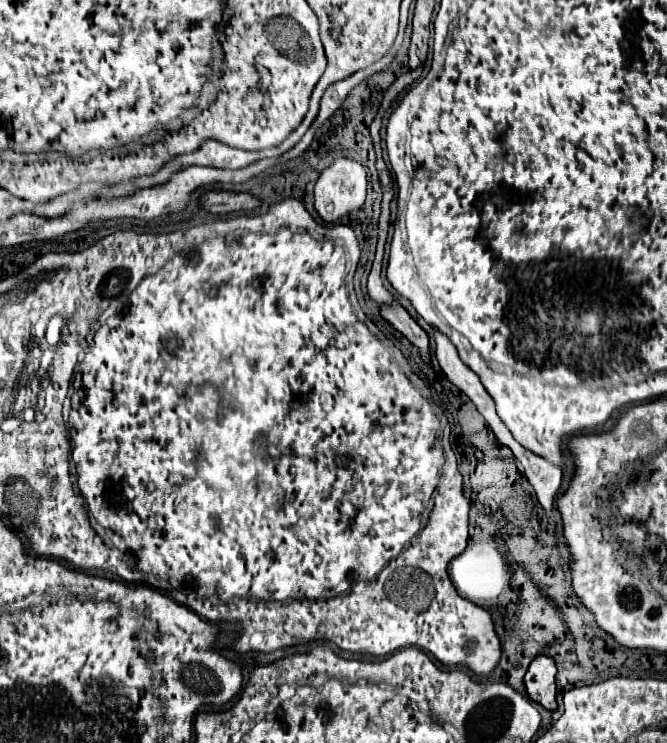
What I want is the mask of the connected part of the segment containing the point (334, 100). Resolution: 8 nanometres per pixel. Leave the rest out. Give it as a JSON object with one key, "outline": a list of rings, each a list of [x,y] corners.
{"outline":[[[358,72],[352,74],[352,78],[346,78],[344,82],[336,82],[336,86],[330,86],[330,88],[326,90],[326,94],[324,94],[324,98],[322,98],[320,114],[318,114],[318,118],[314,120],[314,124],[310,126],[310,128],[314,130],[314,134],[316,134],[316,130],[318,130],[328,118],[332,118],[332,116],[336,114],[336,110],[340,110],[342,102],[348,98],[348,94],[350,94],[350,90],[352,90],[354,86],[358,86]]]}

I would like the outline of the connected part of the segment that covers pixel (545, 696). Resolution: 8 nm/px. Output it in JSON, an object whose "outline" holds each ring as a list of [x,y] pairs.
{"outline":[[[538,656],[526,676],[524,676],[524,684],[526,684],[526,692],[528,696],[542,704],[546,710],[556,710],[556,682],[554,682],[554,676],[556,676],[556,664],[552,658],[548,656]]]}

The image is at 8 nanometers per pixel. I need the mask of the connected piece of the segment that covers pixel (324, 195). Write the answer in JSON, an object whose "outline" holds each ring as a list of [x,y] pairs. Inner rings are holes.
{"outline":[[[338,158],[332,166],[328,166],[314,188],[314,208],[324,222],[336,222],[346,214],[358,212],[366,200],[366,186],[368,186],[366,168],[350,158]]]}

